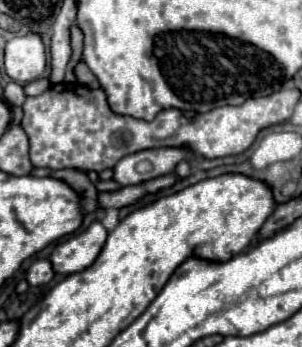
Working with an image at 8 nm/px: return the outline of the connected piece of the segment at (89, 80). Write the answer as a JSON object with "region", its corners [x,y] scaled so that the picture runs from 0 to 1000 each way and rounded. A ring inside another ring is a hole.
{"region":[[[258,182],[252,222],[258,222],[258,233],[265,233],[272,245],[285,245],[285,251],[298,251],[298,256],[318,256],[318,251],[325,251],[325,233],[318,233],[318,222],[298,210],[298,199],[291,199],[278,182]]]}

